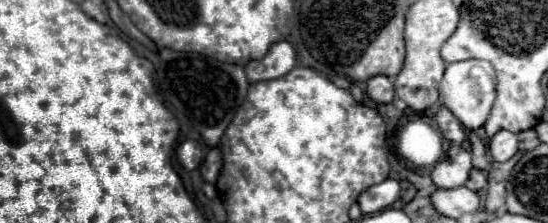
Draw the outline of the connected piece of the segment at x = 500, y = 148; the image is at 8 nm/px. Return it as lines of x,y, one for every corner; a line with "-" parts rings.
498,131
490,139
490,153
494,161
508,161
518,151
518,139
510,131

